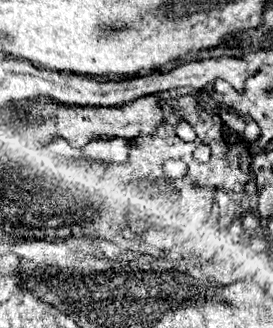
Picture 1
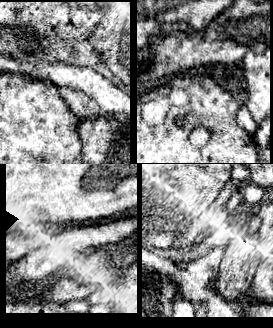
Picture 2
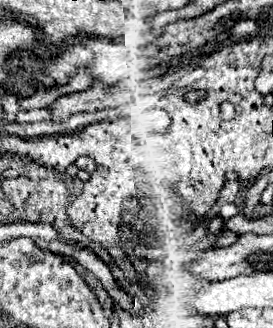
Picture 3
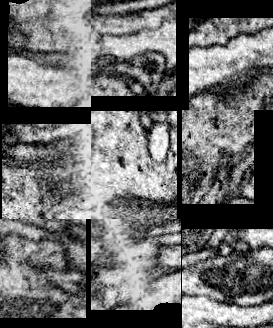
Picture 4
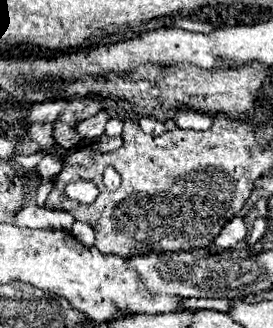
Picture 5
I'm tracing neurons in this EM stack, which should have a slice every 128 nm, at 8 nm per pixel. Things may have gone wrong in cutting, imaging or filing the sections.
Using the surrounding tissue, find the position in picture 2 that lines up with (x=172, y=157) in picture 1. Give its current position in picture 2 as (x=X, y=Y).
(x=163, y=153)

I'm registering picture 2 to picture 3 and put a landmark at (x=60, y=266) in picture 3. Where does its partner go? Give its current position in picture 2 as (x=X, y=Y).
(x=53, y=90)

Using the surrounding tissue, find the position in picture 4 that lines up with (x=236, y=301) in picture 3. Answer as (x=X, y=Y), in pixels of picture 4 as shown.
(x=226, y=324)

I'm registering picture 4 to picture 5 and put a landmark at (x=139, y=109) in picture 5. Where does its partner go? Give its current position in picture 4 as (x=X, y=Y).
(x=123, y=86)

